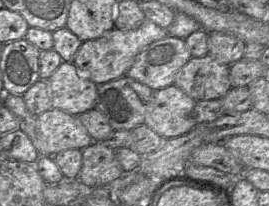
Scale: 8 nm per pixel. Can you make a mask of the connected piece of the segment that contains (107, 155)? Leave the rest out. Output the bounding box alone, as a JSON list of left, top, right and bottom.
[77,141,123,186]

